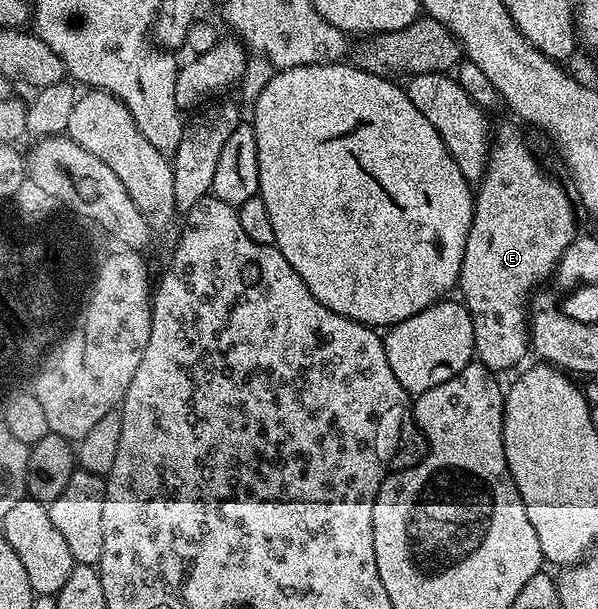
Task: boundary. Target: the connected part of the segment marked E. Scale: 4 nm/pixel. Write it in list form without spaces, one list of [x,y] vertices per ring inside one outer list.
[[[504,126],[497,134],[495,131],[488,152],[488,164],[474,194],[472,223],[458,283],[459,297],[474,324],[475,357],[488,370],[508,370],[530,354],[530,295],[551,279],[560,257],[578,236],[577,207],[570,194],[569,198],[567,192],[540,167],[539,160],[532,155],[531,148],[514,127]]]

